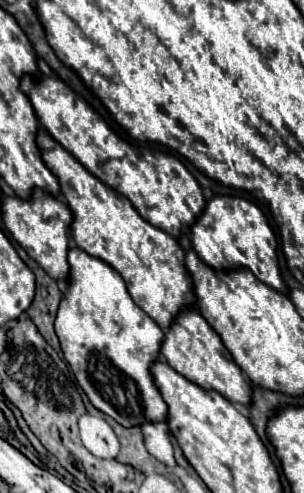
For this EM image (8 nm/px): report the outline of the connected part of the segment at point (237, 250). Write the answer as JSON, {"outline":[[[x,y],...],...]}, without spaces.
{"outline":[[[215,195],[211,201],[207,201],[205,209],[197,215],[195,223],[189,227],[189,235],[195,253],[209,267],[213,269],[247,267],[259,281],[285,293],[287,287],[277,269],[279,267],[275,255],[277,241],[267,223],[267,217],[263,215],[255,201],[237,195]]]}

